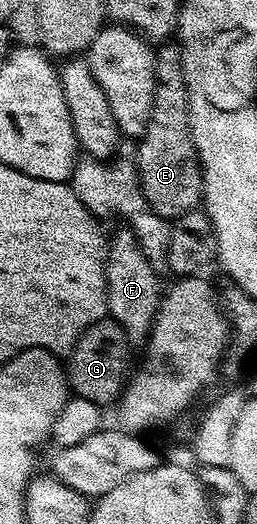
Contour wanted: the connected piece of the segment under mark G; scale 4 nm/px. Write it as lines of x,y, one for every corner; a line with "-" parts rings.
105,318
80,335
75,348
66,360
66,379
68,387
75,395
86,398
86,402
94,402
101,406
115,405
126,387
128,368
128,335
122,330
117,320

